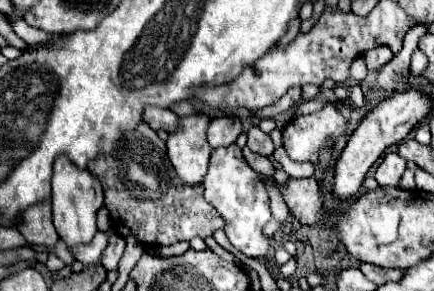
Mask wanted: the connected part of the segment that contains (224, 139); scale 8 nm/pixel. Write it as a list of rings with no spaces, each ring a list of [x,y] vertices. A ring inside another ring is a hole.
[[[216,117],[208,127],[208,143],[212,149],[232,145],[242,133],[242,123],[238,117]]]

